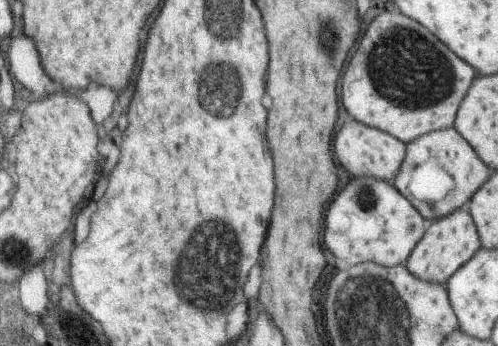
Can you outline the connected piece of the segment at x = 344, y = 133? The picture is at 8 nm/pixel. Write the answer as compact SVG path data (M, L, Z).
M356 120L342 126L338 132L338 142L334 142L334 150L338 150L340 164L354 176L354 178L374 178L389 183L400 171L408 147L394 136L368 128Z

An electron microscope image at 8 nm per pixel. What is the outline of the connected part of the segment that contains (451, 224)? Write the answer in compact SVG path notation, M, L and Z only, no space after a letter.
M467 207L444 219L431 223L423 240L415 247L405 265L418 279L428 283L438 283L446 286L449 279L462 266L466 265L481 249L476 226L470 217Z

